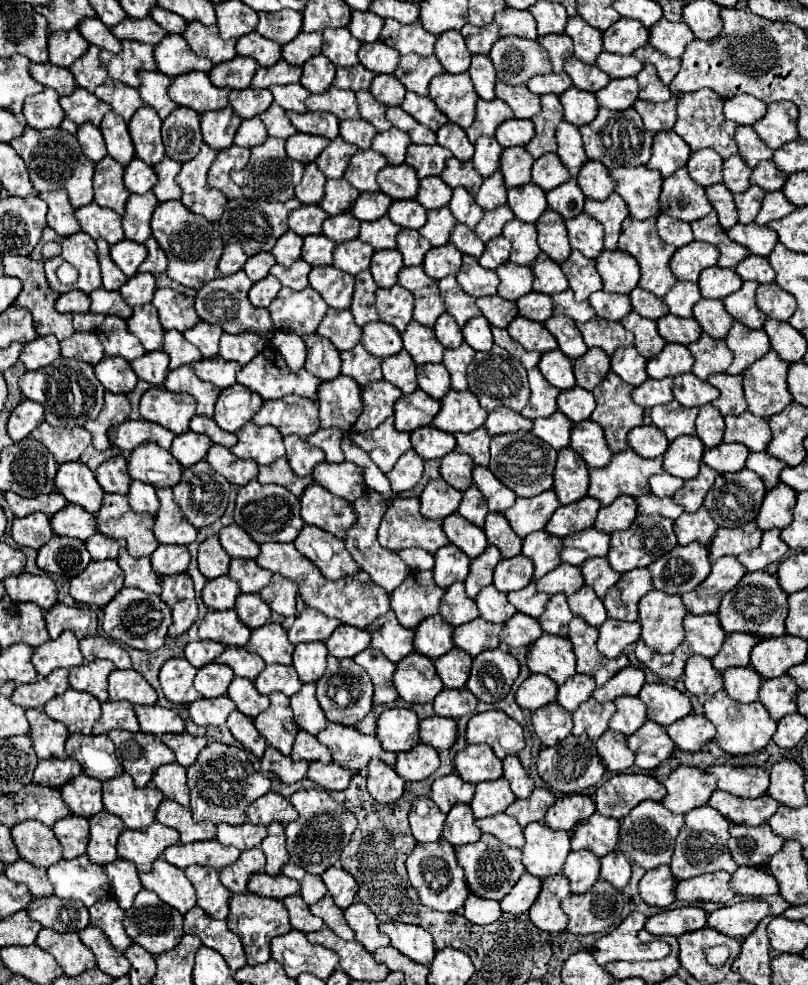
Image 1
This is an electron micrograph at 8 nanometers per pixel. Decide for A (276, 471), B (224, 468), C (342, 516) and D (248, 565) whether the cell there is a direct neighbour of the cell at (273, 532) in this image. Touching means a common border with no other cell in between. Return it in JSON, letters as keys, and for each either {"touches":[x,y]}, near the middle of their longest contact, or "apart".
{"A":{"touches":[278,484]},"B":{"touches":[245,484]},"C":{"touches":[299,511]},"D":"apart"}

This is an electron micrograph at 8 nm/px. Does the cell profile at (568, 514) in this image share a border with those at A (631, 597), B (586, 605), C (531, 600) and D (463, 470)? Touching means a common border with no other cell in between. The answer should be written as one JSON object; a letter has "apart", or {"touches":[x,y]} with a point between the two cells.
{"A":"apart","B":"apart","C":"apart","D":"apart"}

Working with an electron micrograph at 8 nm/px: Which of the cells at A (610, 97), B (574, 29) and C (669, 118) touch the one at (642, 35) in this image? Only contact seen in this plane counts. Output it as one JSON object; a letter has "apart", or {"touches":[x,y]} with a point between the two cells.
{"A":"apart","B":{"touches":[602,40]},"C":"apart"}

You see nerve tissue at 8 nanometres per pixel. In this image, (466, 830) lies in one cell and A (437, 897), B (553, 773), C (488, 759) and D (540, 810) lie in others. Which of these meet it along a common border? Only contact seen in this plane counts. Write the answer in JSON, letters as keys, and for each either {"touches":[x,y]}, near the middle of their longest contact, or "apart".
{"A":{"touches":[447,841]},"B":"apart","C":"apart","D":"apart"}

